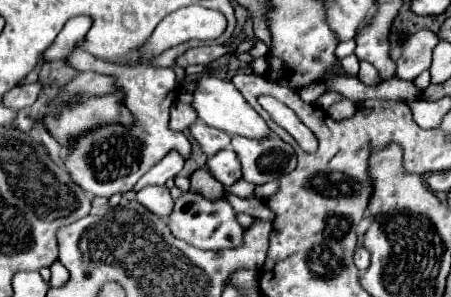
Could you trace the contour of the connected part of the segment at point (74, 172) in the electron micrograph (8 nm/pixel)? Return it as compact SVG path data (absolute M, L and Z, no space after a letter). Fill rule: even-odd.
M72 51L66 55L66 65L76 71L94 71L100 75L116 77L116 91L124 93L122 103L132 113L134 123L106 123L98 129L86 131L74 139L72 147L62 157L64 167L68 169L72 181L80 185L92 197L112 197L114 193L132 191L136 181L150 171L170 149L176 149L182 157L190 155L190 141L186 135L170 131L170 107L178 97L178 83L172 69L154 69L150 65L140 65L138 69L122 69L106 61L90 57L86 51Z

